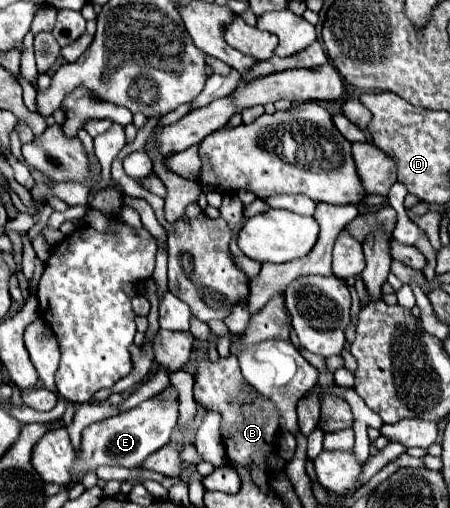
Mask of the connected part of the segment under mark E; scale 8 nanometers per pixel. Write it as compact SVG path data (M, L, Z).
M168 386L164 392L154 398L138 404L132 410L120 412L112 418L90 424L82 430L82 450L78 454L78 464L74 464L74 480L78 482L88 470L96 470L98 466L124 466L134 468L142 466L144 460L170 442L170 434L178 424L178 390Z

